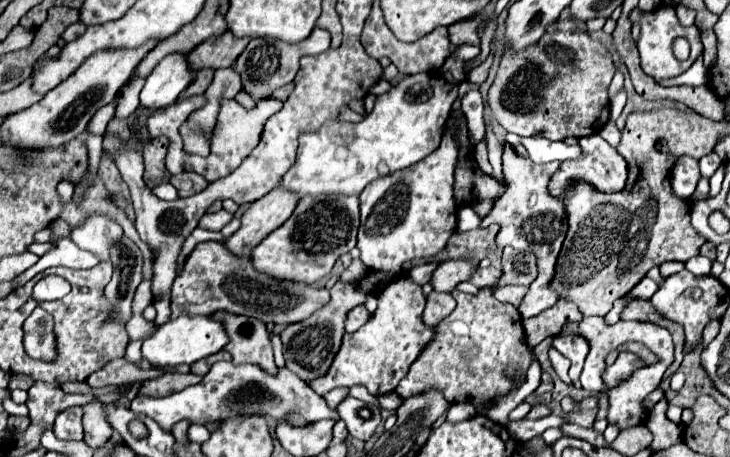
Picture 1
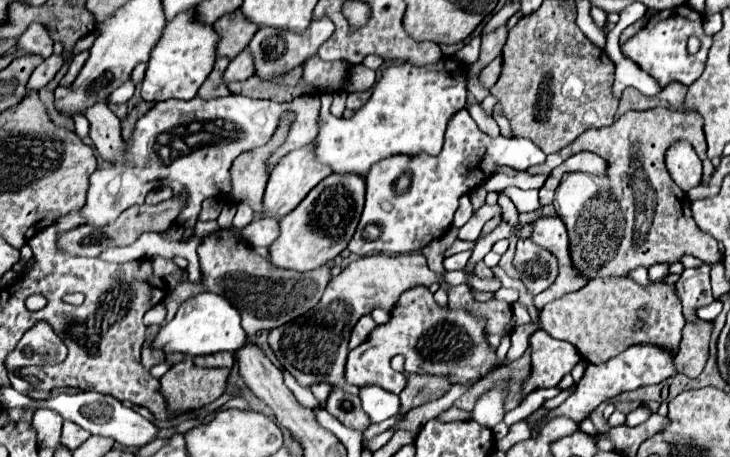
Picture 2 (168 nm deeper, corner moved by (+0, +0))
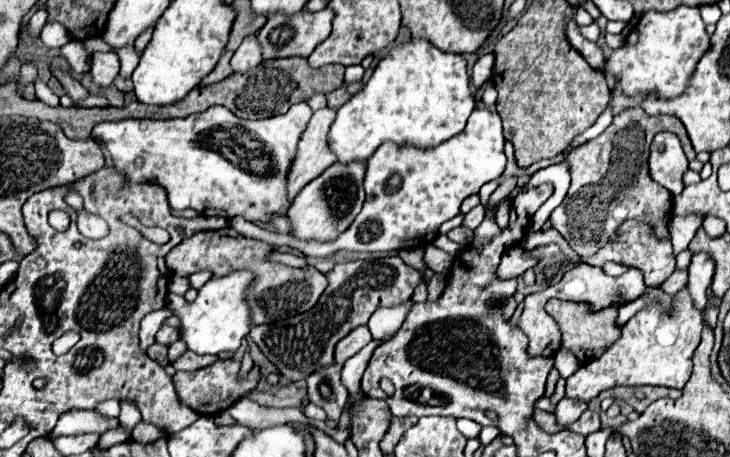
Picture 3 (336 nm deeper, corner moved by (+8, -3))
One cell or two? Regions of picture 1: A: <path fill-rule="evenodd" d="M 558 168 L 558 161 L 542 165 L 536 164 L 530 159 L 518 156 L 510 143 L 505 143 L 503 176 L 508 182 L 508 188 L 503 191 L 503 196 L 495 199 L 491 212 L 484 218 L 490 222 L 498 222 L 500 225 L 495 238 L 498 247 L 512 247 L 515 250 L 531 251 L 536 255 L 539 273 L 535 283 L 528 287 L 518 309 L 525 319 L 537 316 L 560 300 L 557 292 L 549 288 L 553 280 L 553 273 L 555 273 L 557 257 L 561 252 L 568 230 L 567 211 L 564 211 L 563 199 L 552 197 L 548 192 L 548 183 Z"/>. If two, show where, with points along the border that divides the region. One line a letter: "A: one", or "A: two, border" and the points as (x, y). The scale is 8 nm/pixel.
A: one

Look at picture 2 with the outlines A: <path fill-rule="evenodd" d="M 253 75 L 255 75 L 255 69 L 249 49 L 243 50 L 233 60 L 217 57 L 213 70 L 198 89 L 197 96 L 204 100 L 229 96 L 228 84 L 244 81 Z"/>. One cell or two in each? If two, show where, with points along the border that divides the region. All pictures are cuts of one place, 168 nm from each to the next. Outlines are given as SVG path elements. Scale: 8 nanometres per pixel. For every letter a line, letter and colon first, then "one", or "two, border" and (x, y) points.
A: two, border (231, 60), (222, 72), (222, 79), (227, 84)

